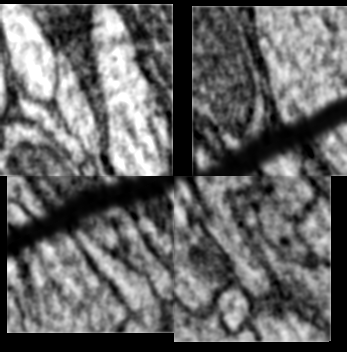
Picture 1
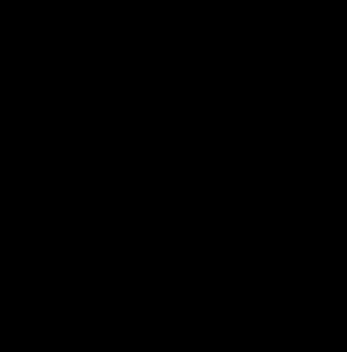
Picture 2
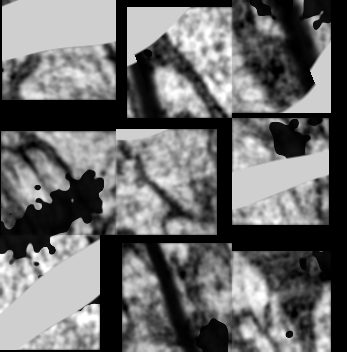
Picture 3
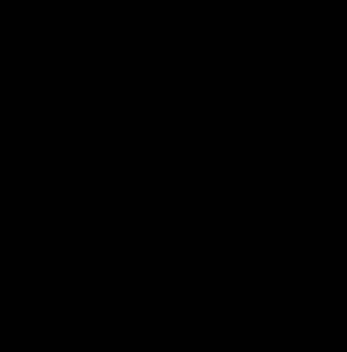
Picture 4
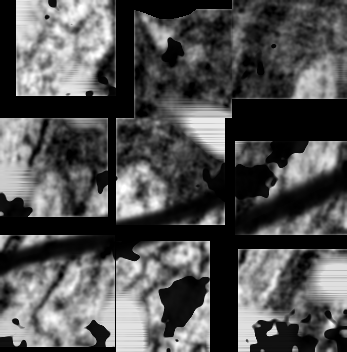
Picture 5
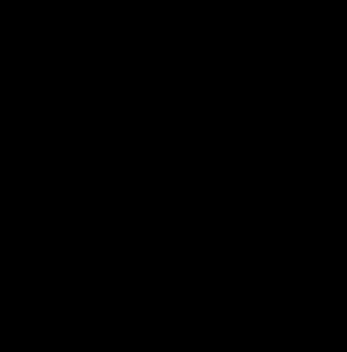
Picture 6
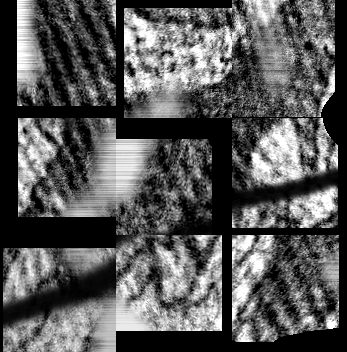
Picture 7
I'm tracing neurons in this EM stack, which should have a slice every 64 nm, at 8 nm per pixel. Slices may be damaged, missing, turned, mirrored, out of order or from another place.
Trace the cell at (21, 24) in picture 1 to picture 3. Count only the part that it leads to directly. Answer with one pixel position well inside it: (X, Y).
(247, 291)

